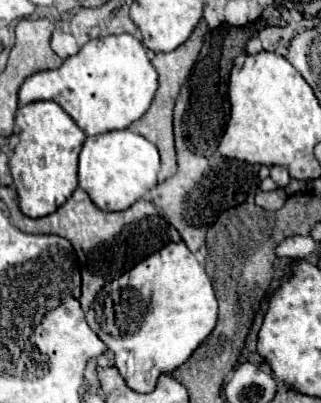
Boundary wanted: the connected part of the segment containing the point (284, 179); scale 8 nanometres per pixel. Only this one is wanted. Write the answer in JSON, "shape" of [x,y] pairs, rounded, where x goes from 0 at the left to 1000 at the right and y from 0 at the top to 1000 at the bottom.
{"shape":[[[847,412],[847,417],[841,417],[841,442],[847,442],[872,467],[885,467],[885,462],[903,452],[903,432],[897,432],[897,422],[879,417],[879,412]]]}

